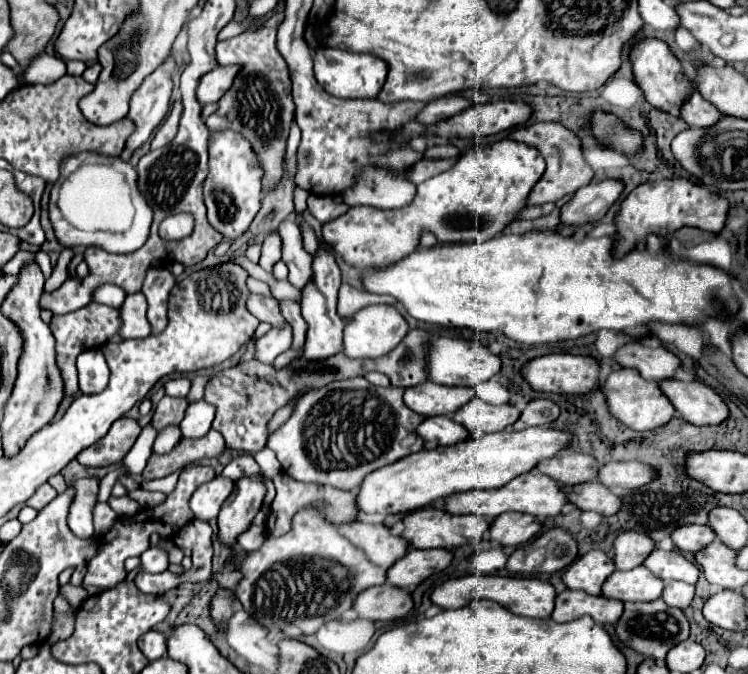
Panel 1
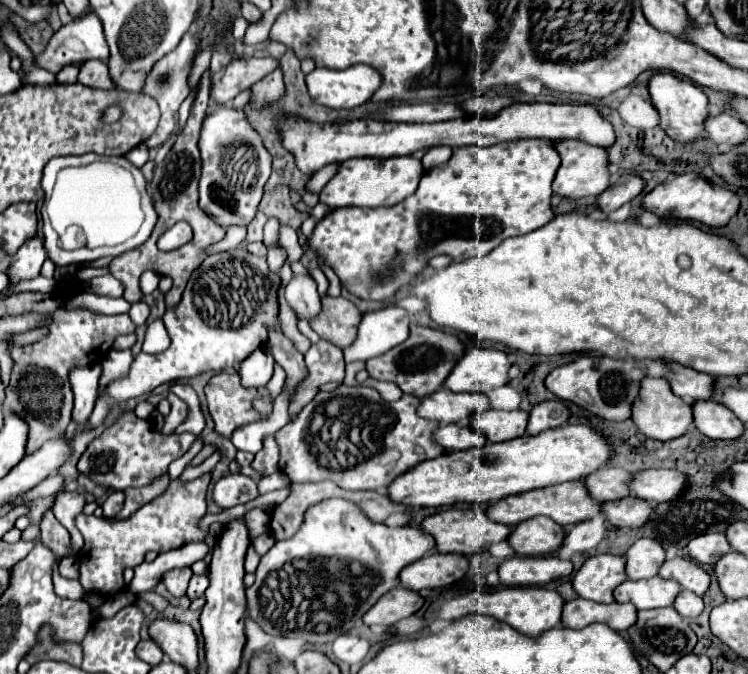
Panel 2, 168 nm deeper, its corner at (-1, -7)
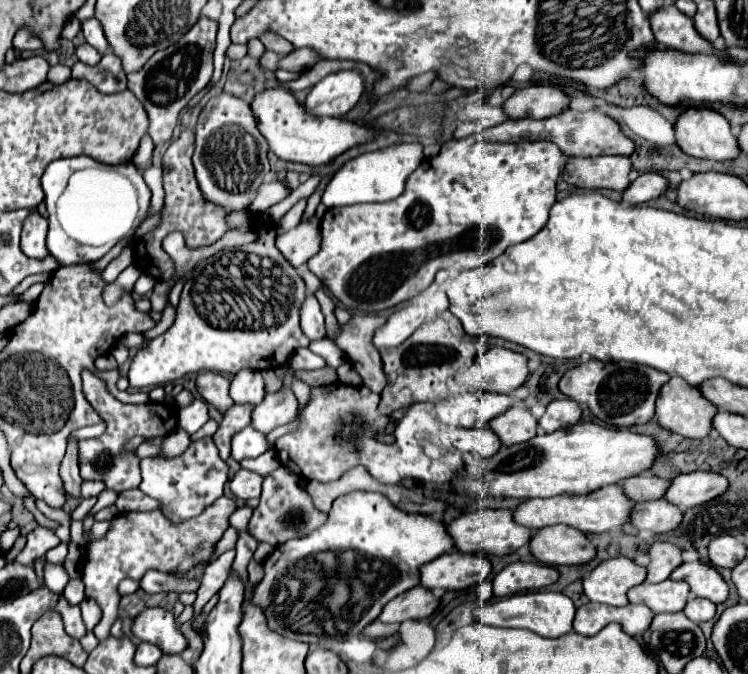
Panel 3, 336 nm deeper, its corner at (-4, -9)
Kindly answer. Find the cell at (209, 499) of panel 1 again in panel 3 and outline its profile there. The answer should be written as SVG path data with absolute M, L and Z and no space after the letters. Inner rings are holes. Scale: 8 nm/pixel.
M239 470L235 478L229 482L229 488L235 494L235 498L249 500L249 498L259 498L261 484L263 484L261 474L251 472L251 470Z

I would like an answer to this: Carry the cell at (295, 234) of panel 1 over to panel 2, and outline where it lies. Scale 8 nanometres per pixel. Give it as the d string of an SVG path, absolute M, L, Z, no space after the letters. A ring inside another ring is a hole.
M296 274L292 278L292 282L286 286L286 300L296 310L298 318L308 320L310 316L320 312L320 296L316 290L316 282L306 274Z

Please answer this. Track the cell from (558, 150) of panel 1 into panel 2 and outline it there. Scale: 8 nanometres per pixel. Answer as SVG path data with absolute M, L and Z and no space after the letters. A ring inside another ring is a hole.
M556 140L552 142L554 150L560 154L562 164L556 172L556 178L552 182L552 190L556 196L562 198L584 198L584 196L598 196L604 192L610 184L610 174L608 174L608 158L606 150L600 146L592 146L580 140Z

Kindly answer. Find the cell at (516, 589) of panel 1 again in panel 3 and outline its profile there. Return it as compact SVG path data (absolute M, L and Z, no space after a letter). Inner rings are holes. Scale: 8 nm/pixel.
M529 592L529 594L515 594L503 600L491 600L485 606L475 610L475 620L487 626L501 626L501 628L527 628L545 638L559 638L573 630L575 606L571 598L561 592Z

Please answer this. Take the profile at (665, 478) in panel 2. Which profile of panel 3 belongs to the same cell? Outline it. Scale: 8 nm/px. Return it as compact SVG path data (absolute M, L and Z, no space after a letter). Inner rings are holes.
M691 472L671 480L665 498L685 512L691 506L699 506L713 500L715 496L721 496L723 492L727 492L727 488L729 484L725 476L719 476L715 472Z

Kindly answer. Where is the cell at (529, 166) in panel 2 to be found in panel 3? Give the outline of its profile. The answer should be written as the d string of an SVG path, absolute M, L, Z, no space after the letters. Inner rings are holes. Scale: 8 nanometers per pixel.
M471 134L467 138L461 140L447 140L441 146L441 152L433 158L425 158L423 164L407 178L405 190L401 196L397 196L391 202L371 202L371 204L353 204L353 206L343 206L343 208L329 208L321 220L321 236L323 236L323 244L321 250L307 262L307 268L329 288L329 292L349 310L359 310L363 314L367 312L381 312L387 308L393 308L413 296L417 296L419 292L423 292L435 278L435 274L443 268L447 270L471 270L471 268L481 268L487 266L493 258L501 256L505 252L507 246L519 244L529 240L531 236L535 236L549 218L549 208L555 204L555 182L561 176L561 170L567 162L567 156L563 156L563 152L551 144L551 142L487 142L483 140L481 134Z

